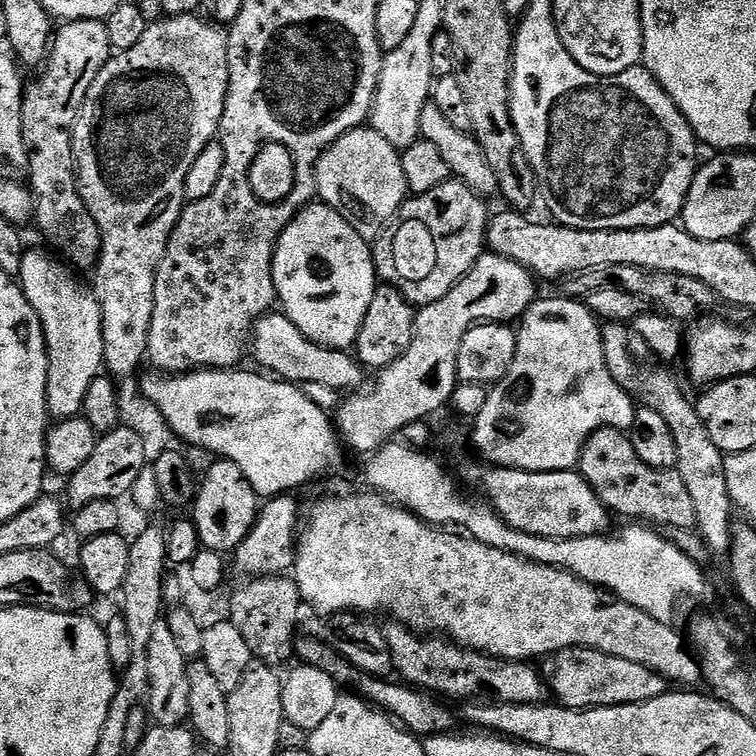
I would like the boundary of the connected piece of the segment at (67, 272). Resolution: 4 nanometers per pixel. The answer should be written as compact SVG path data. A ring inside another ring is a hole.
M25 251L18 283L44 327L44 345L48 351L46 398L51 419L70 420L83 413L86 390L92 380L102 375L102 314L95 291L89 285L87 288L67 263L44 252Z

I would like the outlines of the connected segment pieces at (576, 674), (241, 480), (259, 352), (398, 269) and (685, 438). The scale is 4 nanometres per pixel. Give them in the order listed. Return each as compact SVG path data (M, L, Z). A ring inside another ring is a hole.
M563 648L543 664L542 675L551 695L566 708L641 704L650 696L660 696L666 691L666 681L657 672L648 672L646 666L631 664L626 658L614 658L593 648Z
M223 458L211 462L208 473L199 481L190 505L190 518L196 524L200 543L207 551L232 554L255 526L262 500L234 462Z
M280 310L264 313L252 325L250 356L261 364L259 367L265 373L297 386L318 382L318 386L330 386L337 394L348 394L365 383L365 369L351 351L315 344L310 338L306 338L306 334L302 334L302 330L298 330L298 326L294 326L294 322L290 322L290 318Z
M450 178L434 190L421 192L405 200L396 216L381 231L374 241L372 261L376 264L376 275L385 285L397 288L409 304L423 306L438 302L474 266L474 262L486 251L490 211L479 195L456 178ZM420 224L426 235L432 239L432 252L420 252Z
M608 322L601 327L601 342L605 350L606 366L614 381L629 393L635 403L642 408L654 410L670 426L670 434L674 437L674 447L678 449L678 462L675 469L682 474L682 483L690 494L691 505L694 506L696 519L695 532L700 535L705 549L720 558L727 557L732 541L734 505L728 497L728 483L724 470L725 453L714 446L710 434L706 434L706 426L702 426L702 418L698 418L695 403L680 389L680 384L667 372L663 363L654 359L647 342L636 333L632 326L624 322Z

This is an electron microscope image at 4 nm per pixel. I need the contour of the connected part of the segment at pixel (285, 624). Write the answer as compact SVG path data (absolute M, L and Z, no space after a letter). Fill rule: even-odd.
M281 574L248 578L243 583L228 604L227 619L242 633L242 639L246 641L246 646L250 646L255 659L264 664L281 666L288 659L293 659L298 639L296 627L300 624L302 601L296 581Z

